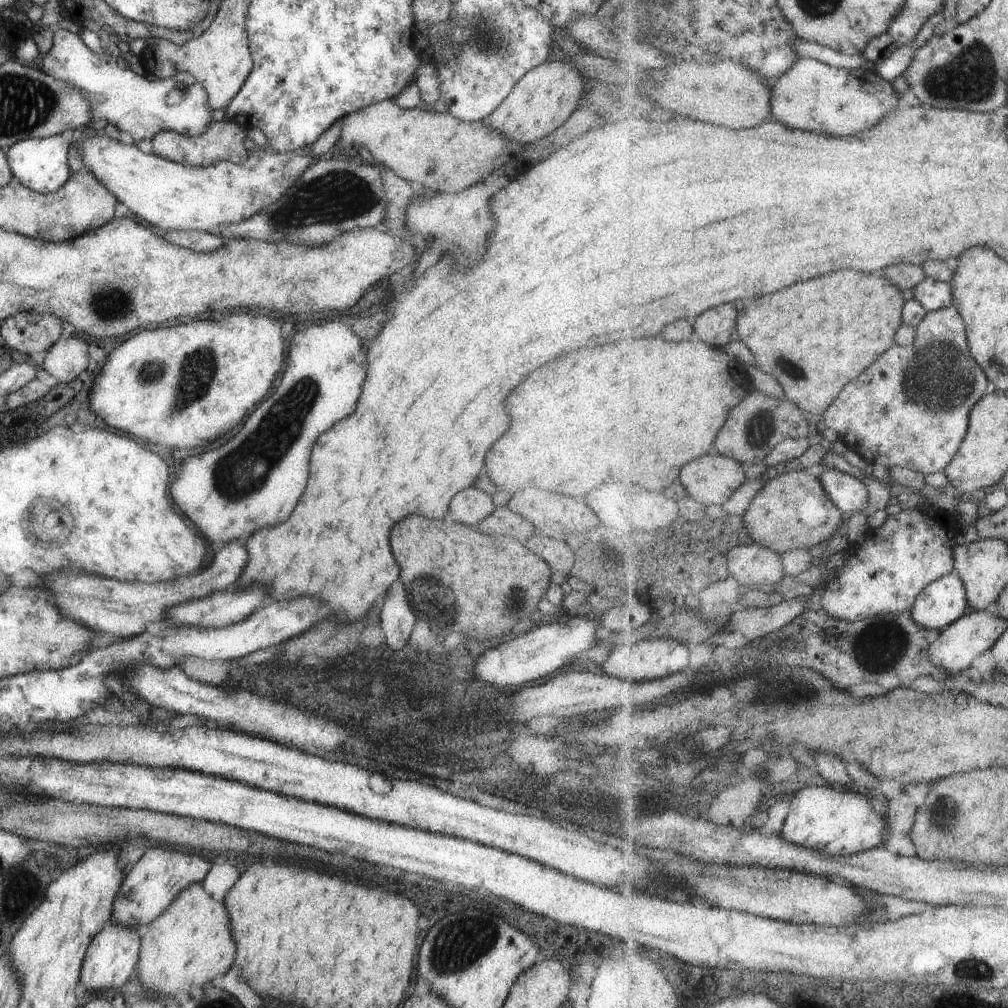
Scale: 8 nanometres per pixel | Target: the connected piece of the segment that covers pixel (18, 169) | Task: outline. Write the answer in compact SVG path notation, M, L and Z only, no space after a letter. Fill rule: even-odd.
M56 134L40 139L29 137L12 144L5 154L6 164L10 168L14 181L21 183L30 191L44 195L63 186L70 175L67 165L67 148L72 138L72 134Z

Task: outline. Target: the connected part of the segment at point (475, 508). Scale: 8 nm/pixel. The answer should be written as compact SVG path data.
M471 486L467 490L461 490L449 502L449 512L451 512L451 518L455 522L467 524L467 526L471 526L471 524L475 526L477 522L491 514L495 507L491 502L489 494L485 494L485 492L481 492L481 490Z

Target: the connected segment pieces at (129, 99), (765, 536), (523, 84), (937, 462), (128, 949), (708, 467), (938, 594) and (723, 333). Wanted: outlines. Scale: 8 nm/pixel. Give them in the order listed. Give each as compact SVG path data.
M54 28L52 45L41 58L41 70L64 83L71 83L73 87L80 88L90 104L92 118L104 118L120 131L123 130L129 134L134 142L151 138L156 132L161 131L197 136L209 123L213 122L210 120L211 108L207 102L206 92L189 73L177 73L165 79L137 75L129 69L129 64L121 56L114 57L106 51L98 55L91 51L75 33L65 29Z
M805 469L789 471L783 475L777 475L764 484L759 494L751 501L748 511L742 516L744 530L752 538L753 542L770 548L782 555L786 551L795 549L813 548L825 540L829 540L836 534L837 528L843 522L842 510L834 503L834 500L826 493L821 480L807 474Z
M543 61L520 76L507 96L481 122L510 143L531 145L561 126L579 106L583 90L581 80L582 76L568 62Z
M957 307L929 311L915 332L912 345L902 347L895 343L863 376L847 384L841 396L822 414L821 426L835 430L847 448L868 463L879 463L887 469L914 468L932 475L944 472L958 454L970 427L970 412L993 387L969 350L966 322Z
M107 920L86 948L79 971L79 990L88 990L92 994L109 994L134 977L140 936L138 930L126 929Z
M715 451L683 467L682 486L705 506L725 504L747 480L746 465Z
M954 569L951 574L931 583L918 596L911 613L914 621L927 630L941 631L965 616L967 604L966 586Z
M723 304L719 308L711 308L703 316L695 320L695 332L707 340L707 344L722 348L734 340L737 332L738 314L735 306Z

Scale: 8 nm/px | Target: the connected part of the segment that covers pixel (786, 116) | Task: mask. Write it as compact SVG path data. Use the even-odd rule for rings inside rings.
M799 59L785 74L773 82L771 114L789 128L809 130L825 136L849 136L859 134L871 126L875 126L883 116L899 106L899 98L891 88L890 82L879 78L876 72L865 72L865 69L837 68L817 59Z

